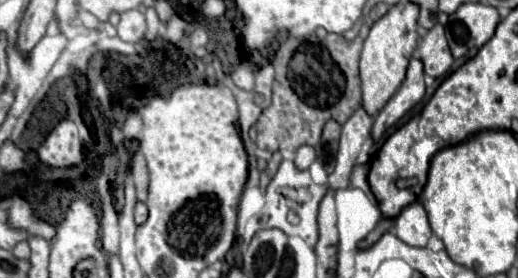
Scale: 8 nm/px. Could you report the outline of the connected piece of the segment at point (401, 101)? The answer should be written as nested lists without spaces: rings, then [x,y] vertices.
[[[413,57],[407,69],[407,77],[403,81],[403,85],[399,87],[399,91],[389,99],[389,103],[381,109],[381,113],[375,117],[373,123],[373,137],[375,141],[381,139],[381,135],[395,125],[413,105],[417,105],[423,95],[425,95],[425,71],[423,71],[423,63],[419,57]]]

